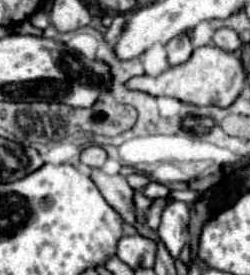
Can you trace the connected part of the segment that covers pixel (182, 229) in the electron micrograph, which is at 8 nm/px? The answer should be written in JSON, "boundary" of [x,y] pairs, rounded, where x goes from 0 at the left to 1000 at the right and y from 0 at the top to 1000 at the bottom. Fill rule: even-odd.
{"boundary":[[[692,731],[684,745],[660,745],[628,855],[668,898],[676,927],[708,942],[724,905],[756,876],[756,753],[732,731]]]}

